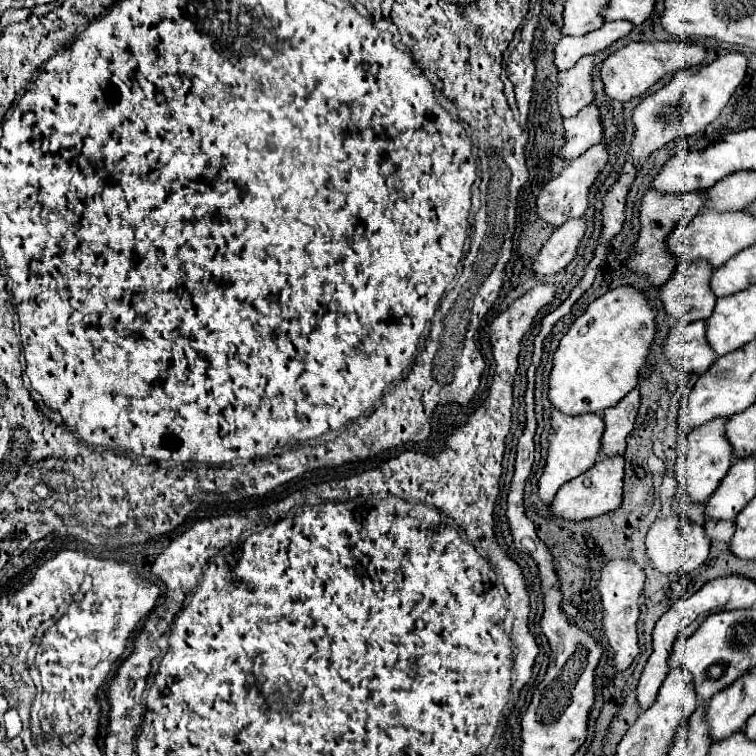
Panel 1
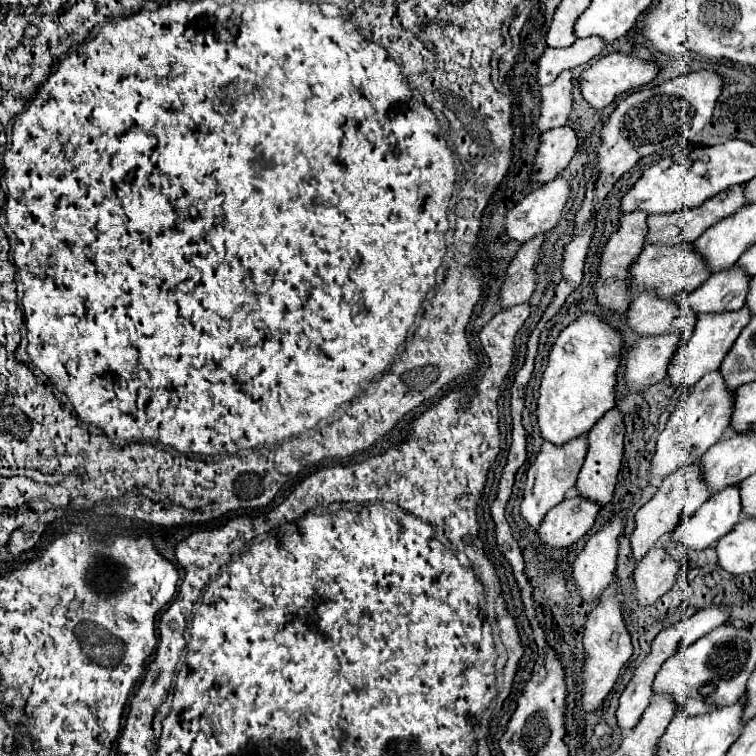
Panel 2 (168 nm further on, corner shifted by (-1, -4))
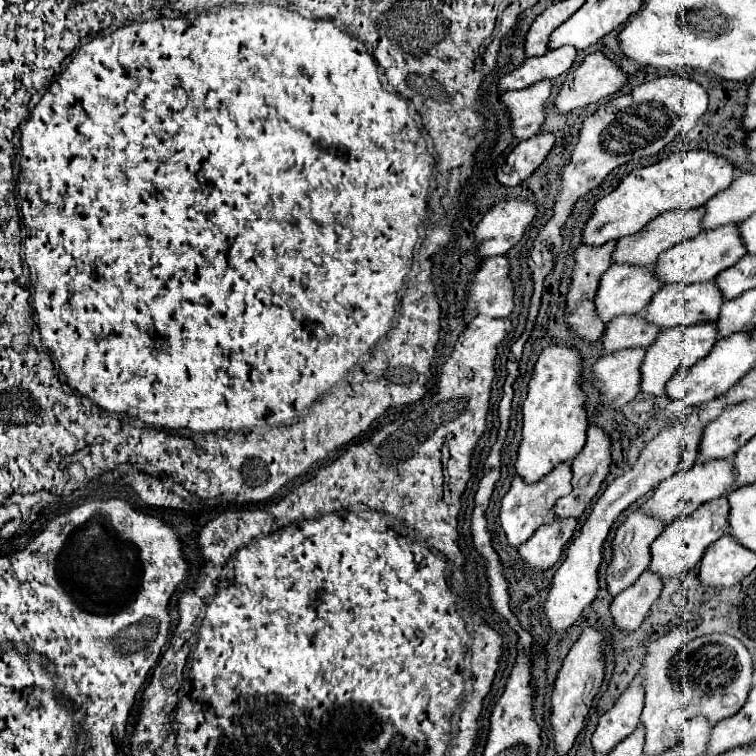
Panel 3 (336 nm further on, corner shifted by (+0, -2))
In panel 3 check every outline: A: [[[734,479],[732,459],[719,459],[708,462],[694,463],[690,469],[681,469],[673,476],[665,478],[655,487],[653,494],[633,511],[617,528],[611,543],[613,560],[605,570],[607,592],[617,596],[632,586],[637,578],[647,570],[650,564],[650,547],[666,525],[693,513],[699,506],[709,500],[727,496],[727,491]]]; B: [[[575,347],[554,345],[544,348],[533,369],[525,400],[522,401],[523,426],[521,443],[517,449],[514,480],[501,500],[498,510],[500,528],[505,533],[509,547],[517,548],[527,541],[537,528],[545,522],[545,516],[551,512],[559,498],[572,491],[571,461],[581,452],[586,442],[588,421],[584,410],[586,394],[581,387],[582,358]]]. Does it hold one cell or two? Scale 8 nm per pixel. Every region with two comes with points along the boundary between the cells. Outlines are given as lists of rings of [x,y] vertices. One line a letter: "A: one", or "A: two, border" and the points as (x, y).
A: two, border (636, 510), (657, 517), (665, 525)
B: two, border (570, 461), (557, 465), (538, 481), (532, 483), (528, 483), (521, 477), (515, 476)

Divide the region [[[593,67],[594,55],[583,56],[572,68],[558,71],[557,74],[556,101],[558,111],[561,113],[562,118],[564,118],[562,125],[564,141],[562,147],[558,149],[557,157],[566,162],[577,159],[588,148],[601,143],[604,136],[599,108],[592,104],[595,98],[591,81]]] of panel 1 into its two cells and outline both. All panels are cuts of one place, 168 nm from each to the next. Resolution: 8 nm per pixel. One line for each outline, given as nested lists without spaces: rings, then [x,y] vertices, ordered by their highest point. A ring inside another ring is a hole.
[[[590,55],[583,56],[569,70],[558,71],[556,101],[562,118],[575,116],[582,108],[593,103],[593,67],[594,55]]]
[[[592,103],[575,116],[564,118],[562,129],[564,141],[557,157],[566,162],[577,159],[588,148],[601,143],[604,136],[599,108]]]

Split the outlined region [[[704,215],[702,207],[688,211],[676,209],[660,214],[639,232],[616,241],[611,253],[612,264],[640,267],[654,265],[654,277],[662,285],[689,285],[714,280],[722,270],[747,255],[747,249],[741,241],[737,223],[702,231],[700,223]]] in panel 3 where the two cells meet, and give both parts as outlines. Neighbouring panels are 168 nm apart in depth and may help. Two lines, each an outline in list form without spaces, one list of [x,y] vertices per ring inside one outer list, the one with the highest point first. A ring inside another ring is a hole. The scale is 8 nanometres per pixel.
[[[702,207],[688,211],[676,209],[660,214],[652,222],[648,222],[639,232],[616,241],[615,248],[611,253],[612,264],[635,265],[640,267],[654,265],[654,262],[658,260],[658,256],[662,252],[676,246],[679,242],[684,242],[684,240],[689,240],[700,234],[702,231],[700,227],[701,218],[704,215],[705,210]]]
[[[737,223],[719,226],[714,230],[701,231],[684,242],[679,242],[676,246],[668,248],[658,256],[654,262],[654,277],[664,284],[696,284],[697,282],[708,282],[714,280],[717,274],[725,268],[733,266],[742,256],[747,255],[747,249],[744,242],[741,241],[741,235]]]

